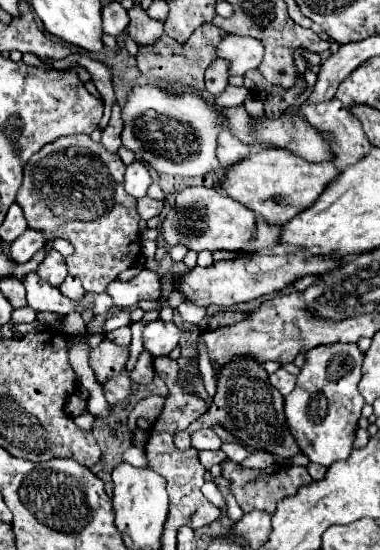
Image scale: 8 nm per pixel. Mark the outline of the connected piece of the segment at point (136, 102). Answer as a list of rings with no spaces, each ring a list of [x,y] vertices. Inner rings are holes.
[[[135,85],[127,93],[121,119],[121,145],[133,151],[137,161],[145,161],[157,173],[173,177],[199,177],[215,171],[219,167],[217,139],[223,127],[229,127],[229,131],[247,145],[269,145],[273,149],[285,149],[309,163],[323,163],[335,157],[325,133],[309,125],[301,115],[289,117],[283,113],[279,117],[251,117],[243,105],[215,107],[191,91],[169,93],[153,85]]]

